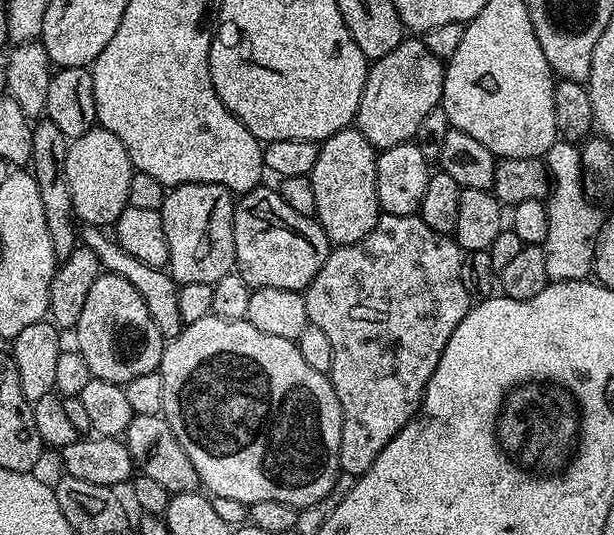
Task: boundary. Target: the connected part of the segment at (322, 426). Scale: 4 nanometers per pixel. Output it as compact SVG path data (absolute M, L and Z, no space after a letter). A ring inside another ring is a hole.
M211 313L203 320L188 323L177 338L166 341L159 371L163 380L164 418L174 433L176 445L180 446L182 455L194 464L200 485L210 495L218 494L221 498L230 498L231 501L242 504L259 500L279 500L279 504L302 508L301 506L313 506L316 502L323 501L332 492L333 485L337 482L337 474L342 473L339 464L341 405L335 396L332 381L326 375L315 372L315 368L311 368L311 364L303 360L303 352L299 352L294 339L270 336L268 332L259 332L259 328L255 328L250 322L218 318Z

